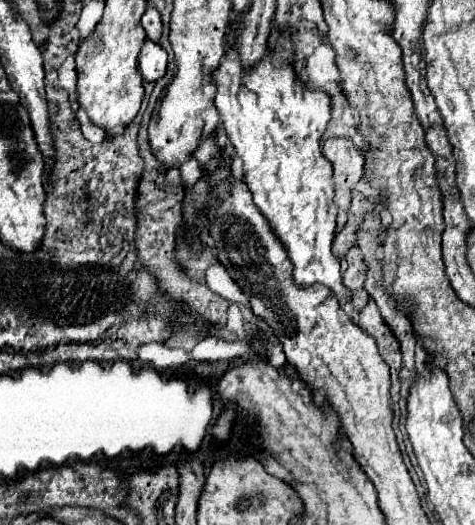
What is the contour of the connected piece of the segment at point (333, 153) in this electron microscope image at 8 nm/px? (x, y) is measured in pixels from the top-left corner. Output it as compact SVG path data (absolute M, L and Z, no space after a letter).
M331 137L323 143L323 155L333 165L333 181L337 191L337 229L343 229L347 221L347 209L351 195L363 181L365 157L347 137Z

